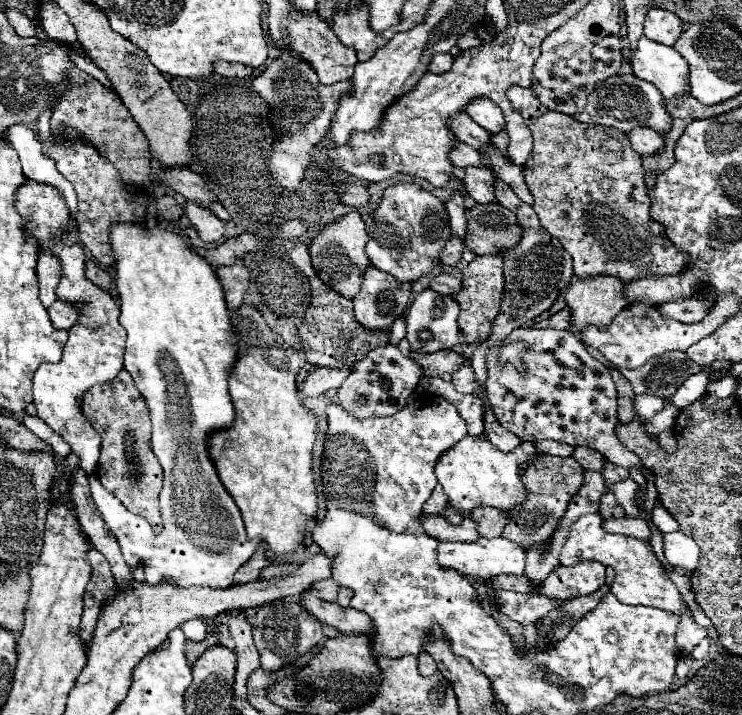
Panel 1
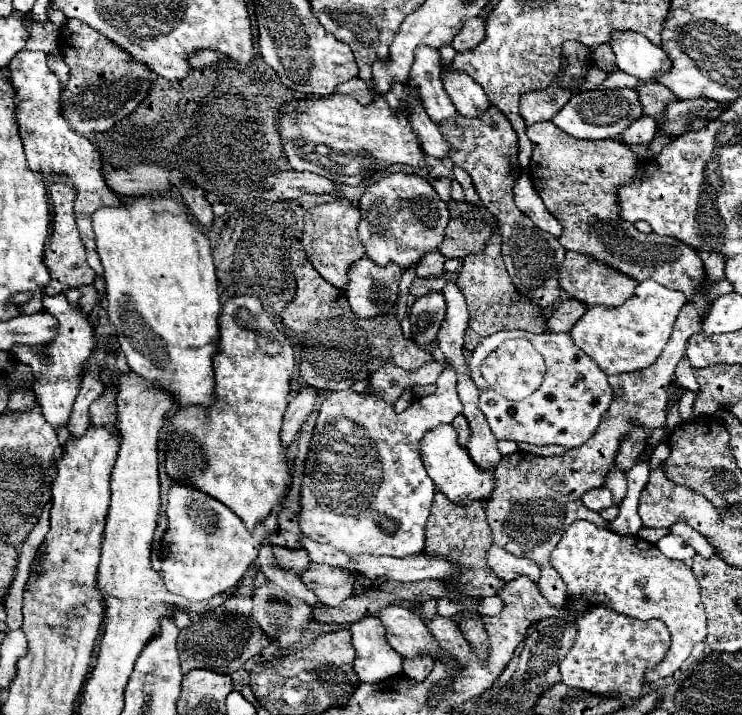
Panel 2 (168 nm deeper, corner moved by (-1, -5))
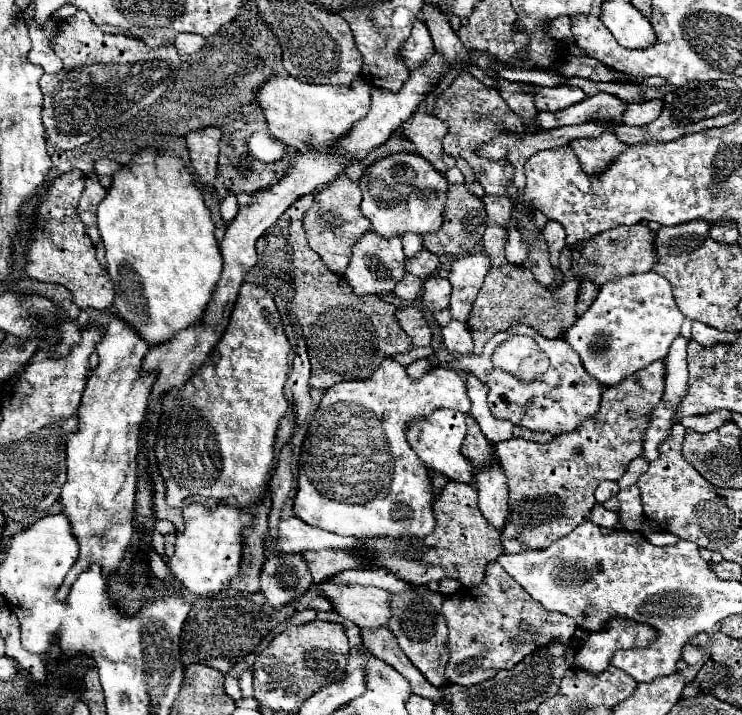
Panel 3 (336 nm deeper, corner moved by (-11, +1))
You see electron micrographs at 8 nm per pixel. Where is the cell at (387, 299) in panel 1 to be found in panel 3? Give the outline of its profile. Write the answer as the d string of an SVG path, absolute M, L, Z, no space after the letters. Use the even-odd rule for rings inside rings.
M369 230L363 234L353 250L351 250L351 262L347 270L343 272L343 278L347 278L349 286L355 290L355 294L375 294L375 296L387 296L393 292L395 284L405 276L405 254L401 246L401 238L383 238Z

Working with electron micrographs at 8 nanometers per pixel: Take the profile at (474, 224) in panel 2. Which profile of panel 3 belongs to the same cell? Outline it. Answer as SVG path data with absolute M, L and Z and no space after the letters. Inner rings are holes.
M451 184L447 190L447 204L443 214L443 226L435 234L423 234L423 246L425 250L433 254L451 254L451 256L463 256L473 252L475 242L481 240L487 224L487 214L483 208L483 202L469 194L465 184Z

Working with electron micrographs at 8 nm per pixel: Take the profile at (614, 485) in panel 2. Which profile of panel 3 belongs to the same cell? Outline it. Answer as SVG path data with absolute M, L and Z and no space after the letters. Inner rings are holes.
M631 486L627 490L621 490L617 494L621 508L619 508L619 530L641 530L643 524L643 512L641 512L641 498L639 498L639 488Z

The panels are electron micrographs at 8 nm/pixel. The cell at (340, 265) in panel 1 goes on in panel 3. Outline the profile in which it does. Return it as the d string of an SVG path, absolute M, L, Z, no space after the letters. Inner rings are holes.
M341 174L335 182L325 186L313 200L313 206L303 216L303 230L307 234L309 246L323 258L329 270L335 274L343 274L349 264L351 248L361 234L365 234L371 226L369 220L359 210L361 204L361 190L355 182L351 182L345 174Z

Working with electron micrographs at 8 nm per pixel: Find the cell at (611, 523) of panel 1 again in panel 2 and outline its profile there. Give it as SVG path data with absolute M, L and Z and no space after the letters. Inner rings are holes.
M701 250L699 256L705 266L703 288L699 288L699 292L695 292L695 296L681 308L667 346L649 368L629 372L629 374L609 376L609 384L615 390L615 398L595 436L589 442L585 442L581 448L567 450L563 456L543 458L543 456L535 456L519 450L513 456L503 456L495 468L497 488L493 496L485 502L487 522L493 530L493 544L505 548L515 556L529 558L541 564L541 580L539 580L541 594L555 608L561 608L567 600L565 582L561 580L561 576L557 576L557 570L549 564L549 556L557 546L557 542L561 540L561 534L577 518L585 518L593 522L597 528L611 530L609 522L605 522L597 512L591 512L583 506L581 496L591 488L603 486L603 478L617 456L619 440L625 436L625 432L629 432L629 424L641 424L651 430L657 426L665 426L667 402L669 402L667 386L671 386L671 380L675 378L675 368L679 360L683 360L685 356L689 338L701 332L705 310L711 306L711 298L705 294L705 290L723 278L725 260L721 254Z

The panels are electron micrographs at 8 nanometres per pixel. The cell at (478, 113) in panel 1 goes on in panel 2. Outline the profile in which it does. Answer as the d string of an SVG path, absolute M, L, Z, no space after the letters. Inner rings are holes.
M443 72L441 78L443 78L445 92L453 100L453 104L455 104L455 108L461 116L479 118L491 106L483 88L477 82L473 82L467 74L459 74L459 72L447 74L447 72Z

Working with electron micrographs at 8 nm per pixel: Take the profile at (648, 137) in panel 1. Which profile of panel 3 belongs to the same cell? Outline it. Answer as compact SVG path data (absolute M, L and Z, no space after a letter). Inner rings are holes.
M659 98L627 104L627 108L623 112L623 124L627 124L627 126L651 124L651 120L655 120L661 114L661 108L663 108L663 100L659 100Z

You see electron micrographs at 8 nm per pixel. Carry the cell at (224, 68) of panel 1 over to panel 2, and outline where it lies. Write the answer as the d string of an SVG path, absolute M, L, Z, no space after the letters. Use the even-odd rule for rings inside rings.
M199 50L197 54L189 56L189 62L191 62L193 68L205 68L205 66L215 64L215 62L219 62L219 60L221 60L219 54L213 52L213 50Z

